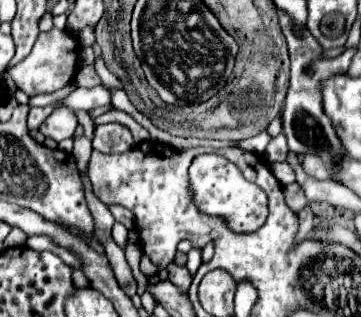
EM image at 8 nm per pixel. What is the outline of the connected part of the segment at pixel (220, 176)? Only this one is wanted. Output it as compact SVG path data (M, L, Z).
M206 153L192 161L190 193L192 193L192 203L200 213L224 219L226 227L234 233L254 233L264 225L268 217L266 193L258 185L246 181L242 171L232 161L216 153Z

